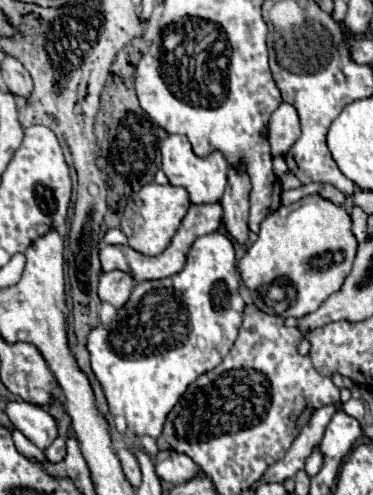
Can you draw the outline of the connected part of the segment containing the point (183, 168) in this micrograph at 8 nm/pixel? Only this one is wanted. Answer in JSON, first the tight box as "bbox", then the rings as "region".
{"bbox":[161,134,229,204],"region":[[[173,134],[167,136],[161,144],[161,154],[163,154],[163,172],[169,178],[169,184],[181,186],[189,192],[189,198],[193,204],[215,204],[221,202],[221,196],[227,188],[227,176],[229,176],[229,164],[223,158],[221,152],[213,152],[207,158],[199,158],[193,154],[191,144],[185,136]]]}

